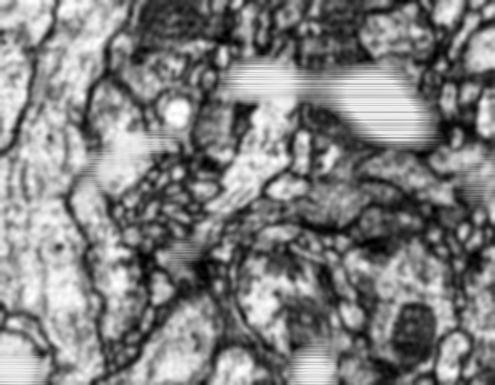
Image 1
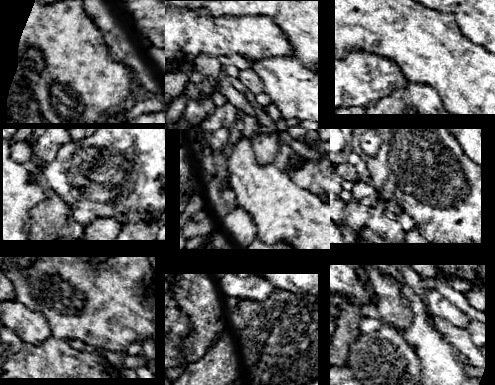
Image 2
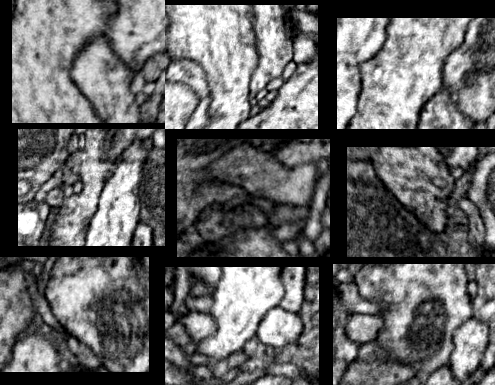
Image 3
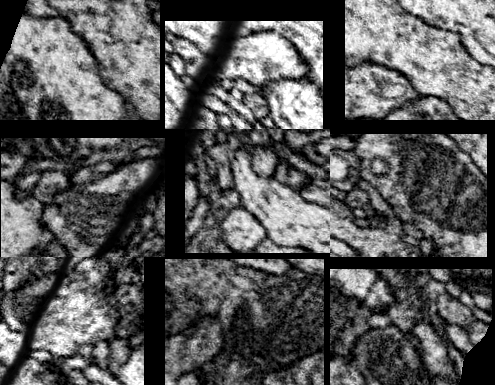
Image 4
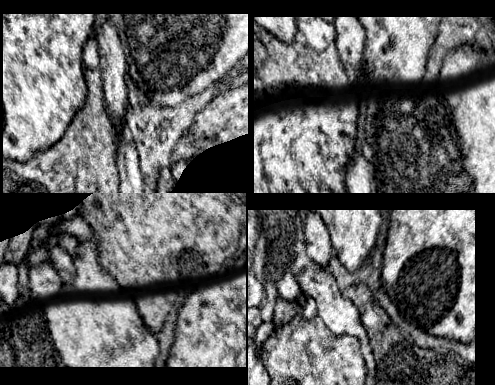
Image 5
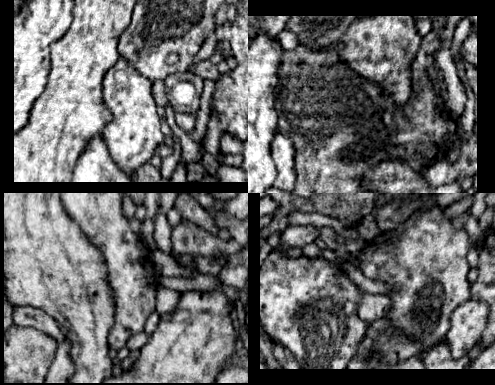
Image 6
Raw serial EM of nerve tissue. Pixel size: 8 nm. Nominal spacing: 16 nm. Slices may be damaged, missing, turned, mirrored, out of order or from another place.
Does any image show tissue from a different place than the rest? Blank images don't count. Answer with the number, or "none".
5

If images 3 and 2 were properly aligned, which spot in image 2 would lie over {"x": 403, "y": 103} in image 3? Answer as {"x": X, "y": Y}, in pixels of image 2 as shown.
{"x": 402, "y": 44}

